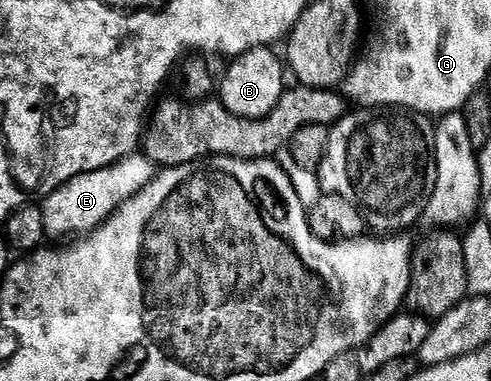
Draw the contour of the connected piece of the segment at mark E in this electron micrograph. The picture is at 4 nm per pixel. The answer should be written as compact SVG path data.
M137 152L125 156L118 164L85 172L66 183L60 191L47 197L44 214L47 221L52 223L53 229L55 226L58 230L72 234L71 236L89 234L105 224L123 202L142 192L144 186L150 184L157 173L157 165L145 153Z

